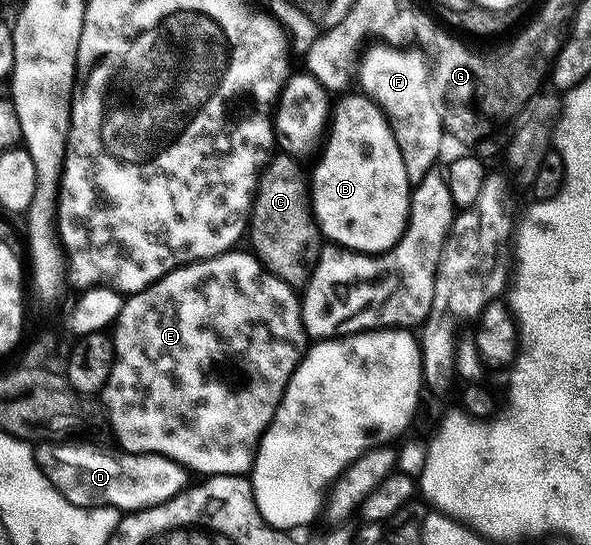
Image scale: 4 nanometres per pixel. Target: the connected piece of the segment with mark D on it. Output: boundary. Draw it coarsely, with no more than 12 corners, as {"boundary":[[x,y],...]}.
{"boundary":[[42,441],[46,479],[75,505],[149,509],[189,470],[157,453]]}

